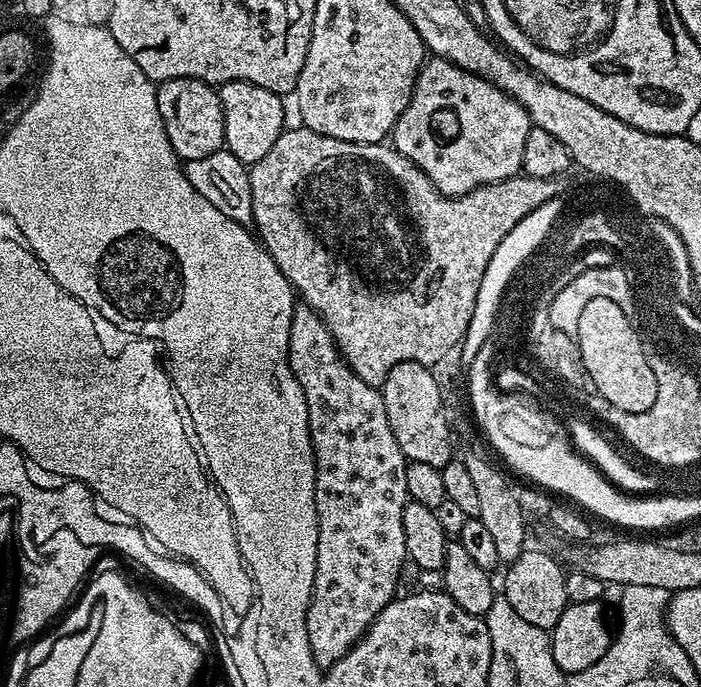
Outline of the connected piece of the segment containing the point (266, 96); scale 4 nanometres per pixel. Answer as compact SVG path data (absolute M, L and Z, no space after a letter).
M241 80L219 85L218 91L222 102L226 151L249 166L266 158L266 154L270 154L270 149L274 147L274 142L278 142L278 138L286 131L281 93L262 90L262 86Z

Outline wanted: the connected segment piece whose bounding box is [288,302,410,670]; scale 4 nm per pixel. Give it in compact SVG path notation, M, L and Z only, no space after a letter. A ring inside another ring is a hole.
M303 302L292 309L288 365L306 398L310 442L316 459L318 554L312 597L306 610L306 634L314 662L326 670L367 634L380 611L398 595L400 571L404 560L406 564L409 559L404 529L404 511L410 502L406 490L409 461L398 446L398 438L394 438L394 430L390 430L383 391L362 382L362 378L350 370L336 349L326 322Z

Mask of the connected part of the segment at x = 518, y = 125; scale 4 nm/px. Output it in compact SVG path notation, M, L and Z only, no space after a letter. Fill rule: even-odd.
M432 58L416 75L410 102L392 127L390 144L410 162L414 162L414 166L423 170L426 178L430 178L432 185L442 195L465 196L476 188L521 175L523 150L533 127L522 105L498 90L498 86L454 66L449 60Z

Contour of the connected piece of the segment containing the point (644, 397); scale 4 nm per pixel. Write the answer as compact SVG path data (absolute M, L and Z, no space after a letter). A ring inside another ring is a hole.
M595 298L583 307L578 321L578 332L575 343L580 343L578 360L597 386L596 396L607 407L626 410L627 412L645 412L654 406L654 398L658 398L658 382L650 370L643 354L642 342L635 333L632 318L622 314L622 309L610 298Z

